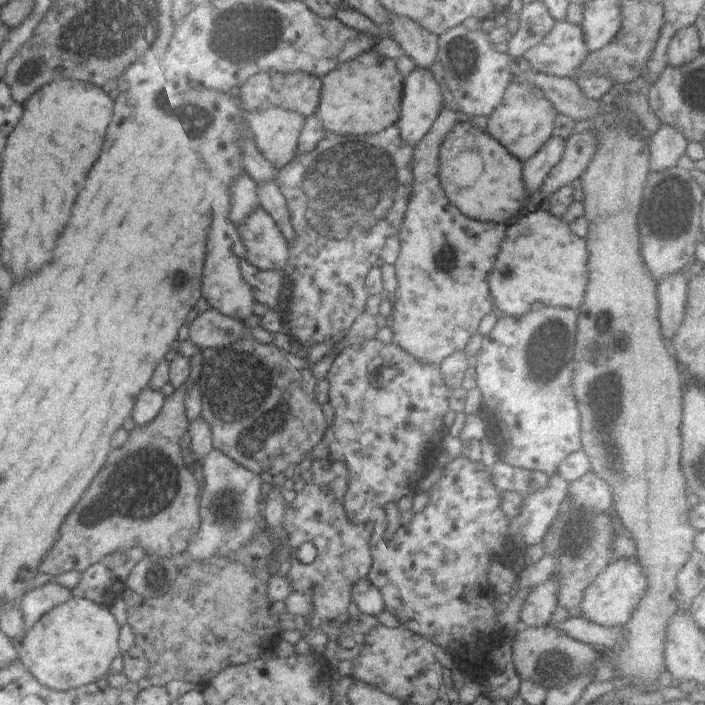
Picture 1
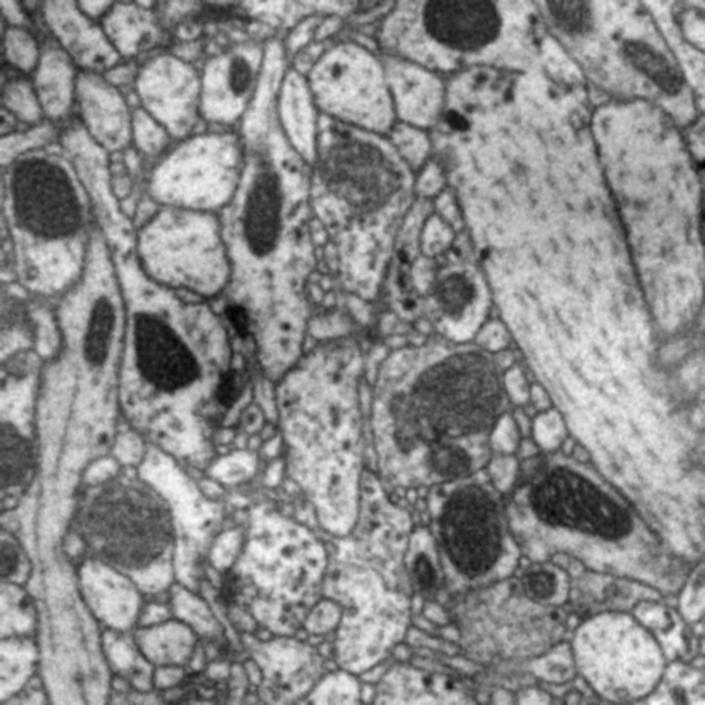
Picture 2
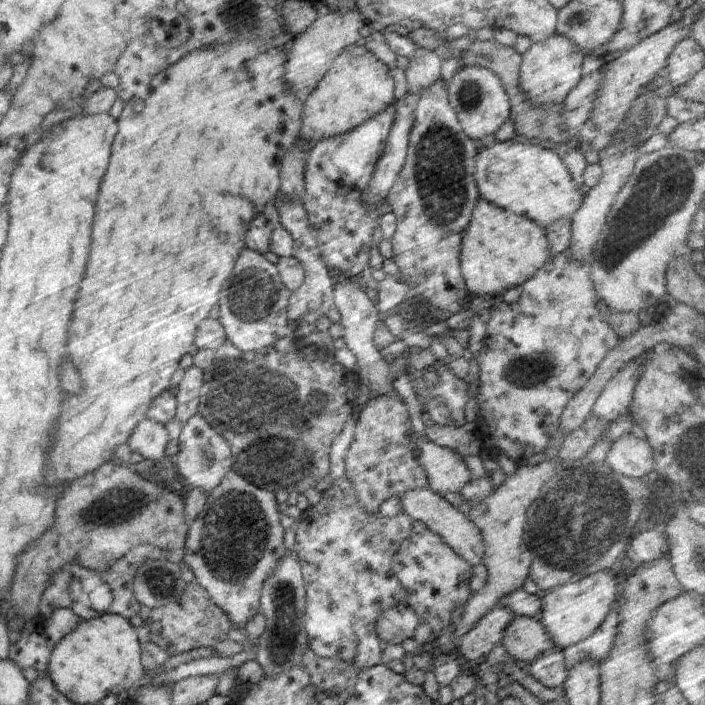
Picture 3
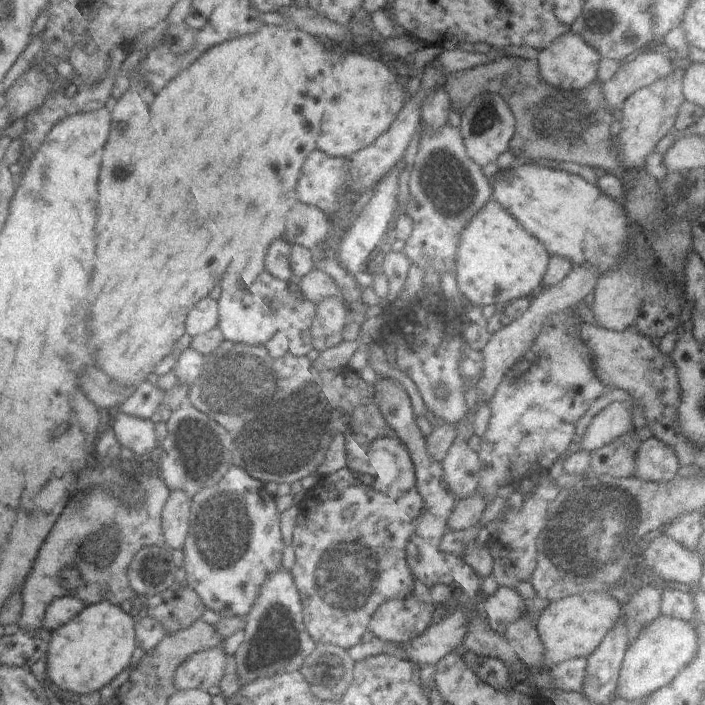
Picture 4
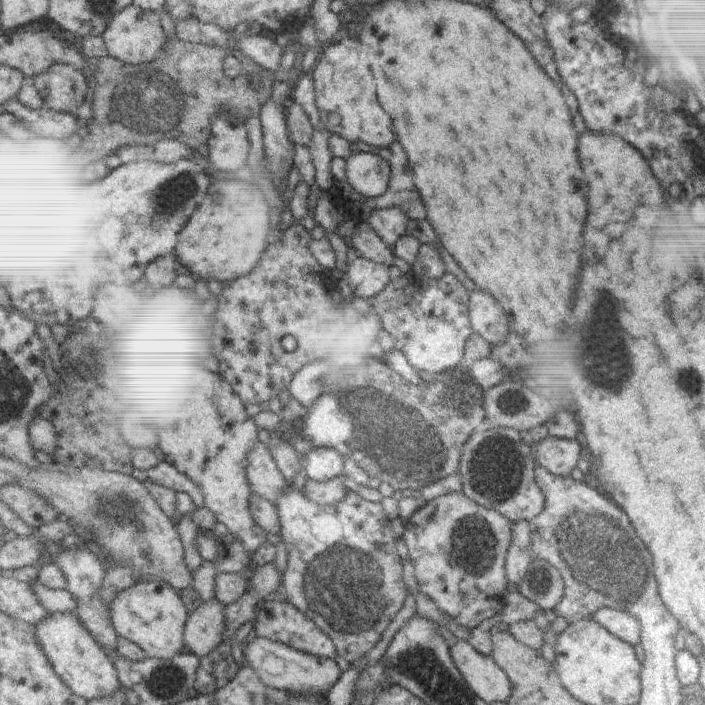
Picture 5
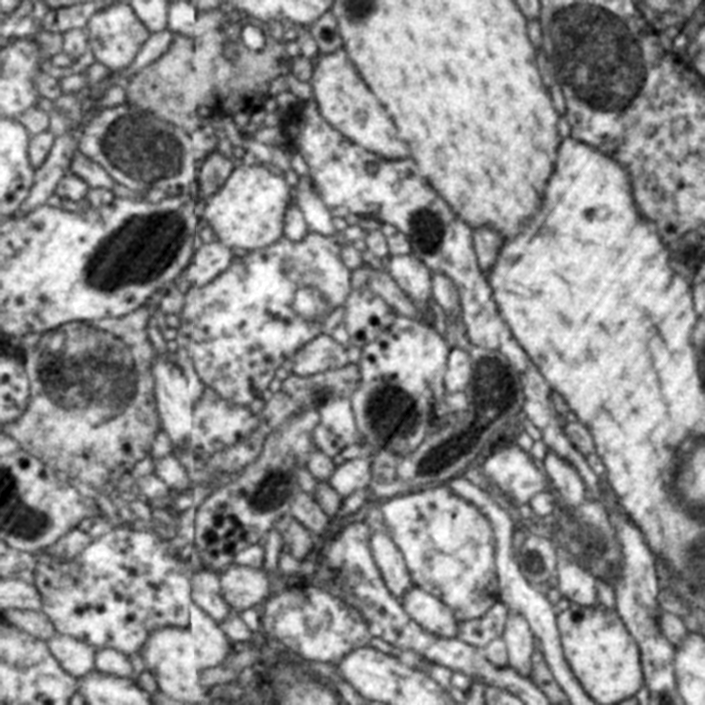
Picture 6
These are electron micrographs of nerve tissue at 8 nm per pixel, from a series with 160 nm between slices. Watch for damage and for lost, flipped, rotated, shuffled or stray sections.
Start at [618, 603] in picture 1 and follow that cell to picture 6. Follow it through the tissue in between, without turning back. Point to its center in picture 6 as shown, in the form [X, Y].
[185, 666]

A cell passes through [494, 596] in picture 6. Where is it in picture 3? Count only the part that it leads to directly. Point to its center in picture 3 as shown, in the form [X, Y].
[237, 538]

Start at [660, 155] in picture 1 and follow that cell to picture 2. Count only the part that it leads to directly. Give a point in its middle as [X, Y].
[20, 97]

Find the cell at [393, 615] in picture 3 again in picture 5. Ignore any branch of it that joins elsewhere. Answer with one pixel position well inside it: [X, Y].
[279, 621]

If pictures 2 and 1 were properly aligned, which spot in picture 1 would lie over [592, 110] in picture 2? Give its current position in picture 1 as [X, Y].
[108, 99]

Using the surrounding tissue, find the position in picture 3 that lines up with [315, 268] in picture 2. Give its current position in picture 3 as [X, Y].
[389, 268]

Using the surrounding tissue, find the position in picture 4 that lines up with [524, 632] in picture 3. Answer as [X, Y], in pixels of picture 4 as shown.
[533, 645]

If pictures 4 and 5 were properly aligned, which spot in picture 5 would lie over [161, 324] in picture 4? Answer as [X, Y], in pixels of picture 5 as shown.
[534, 337]

